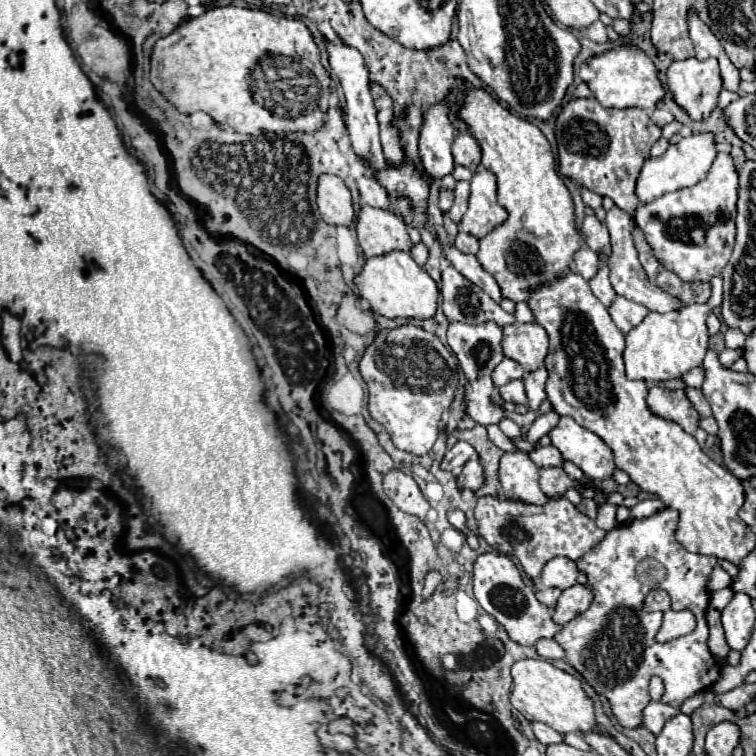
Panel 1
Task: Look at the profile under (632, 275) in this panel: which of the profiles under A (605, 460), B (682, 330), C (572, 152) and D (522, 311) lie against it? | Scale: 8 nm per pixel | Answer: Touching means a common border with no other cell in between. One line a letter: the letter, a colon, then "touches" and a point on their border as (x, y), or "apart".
A: apart
B: touches (666, 311)
C: touches (623, 210)
D: apart

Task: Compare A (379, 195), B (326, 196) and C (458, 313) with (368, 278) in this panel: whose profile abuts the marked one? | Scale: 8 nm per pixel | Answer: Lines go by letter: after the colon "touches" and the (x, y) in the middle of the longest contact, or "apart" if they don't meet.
A: apart
B: apart
C: touches (439, 296)

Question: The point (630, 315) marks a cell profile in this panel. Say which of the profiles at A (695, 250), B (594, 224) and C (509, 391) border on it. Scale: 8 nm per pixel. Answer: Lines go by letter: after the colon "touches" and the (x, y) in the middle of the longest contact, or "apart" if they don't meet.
A: apart
B: apart
C: apart

